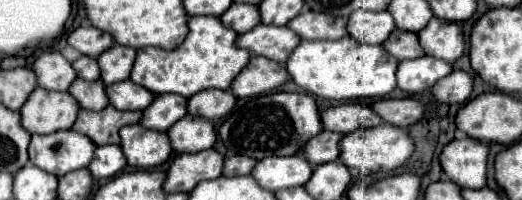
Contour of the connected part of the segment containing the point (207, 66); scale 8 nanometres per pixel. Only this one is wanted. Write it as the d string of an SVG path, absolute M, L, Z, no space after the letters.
M192 16L188 20L188 36L174 50L162 50L156 46L138 50L130 80L148 88L154 94L174 92L184 98L194 96L206 88L230 90L230 84L238 76L238 70L244 70L250 62L250 52L236 46L238 34L226 26L218 16Z

